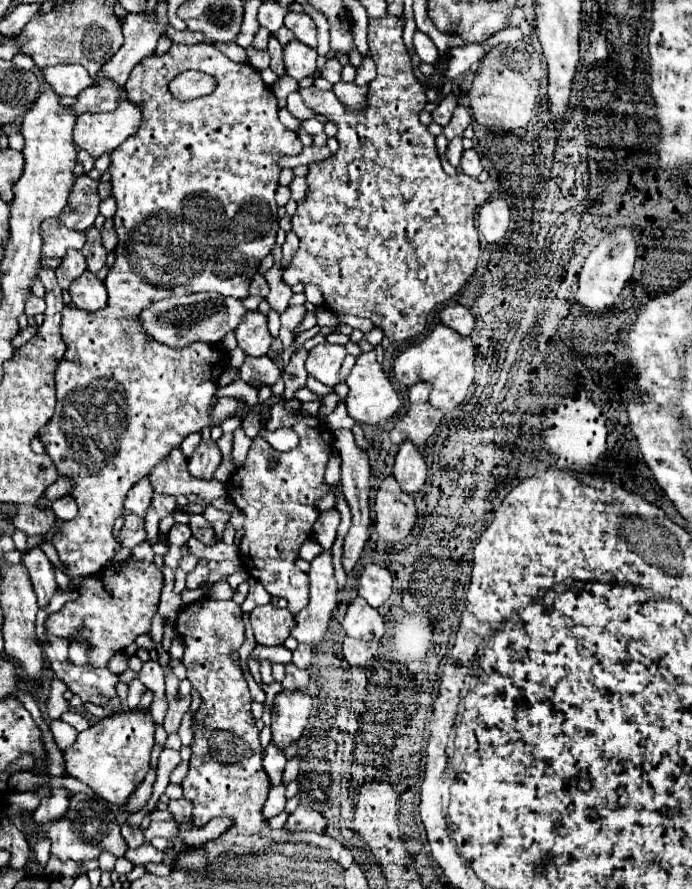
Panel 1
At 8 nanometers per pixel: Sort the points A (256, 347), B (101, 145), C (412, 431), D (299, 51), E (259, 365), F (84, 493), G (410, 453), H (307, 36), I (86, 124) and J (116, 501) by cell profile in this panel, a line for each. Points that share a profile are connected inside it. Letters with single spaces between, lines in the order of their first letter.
A
B I
C
D
E
F J
G
H

